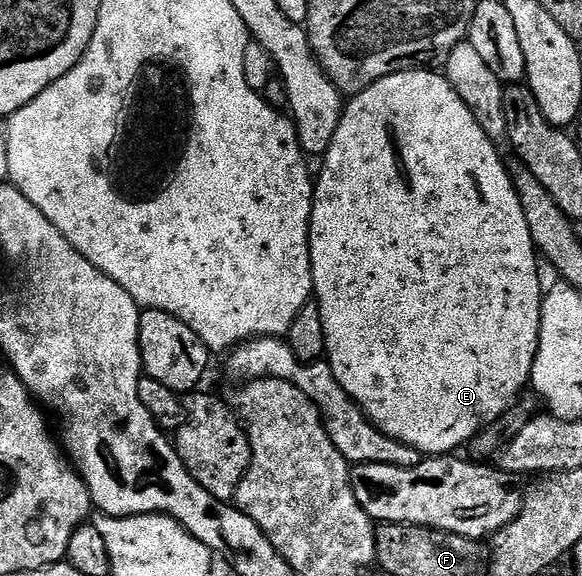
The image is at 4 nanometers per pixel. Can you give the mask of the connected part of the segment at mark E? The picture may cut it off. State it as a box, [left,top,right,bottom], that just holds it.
[309,69,543,455]

